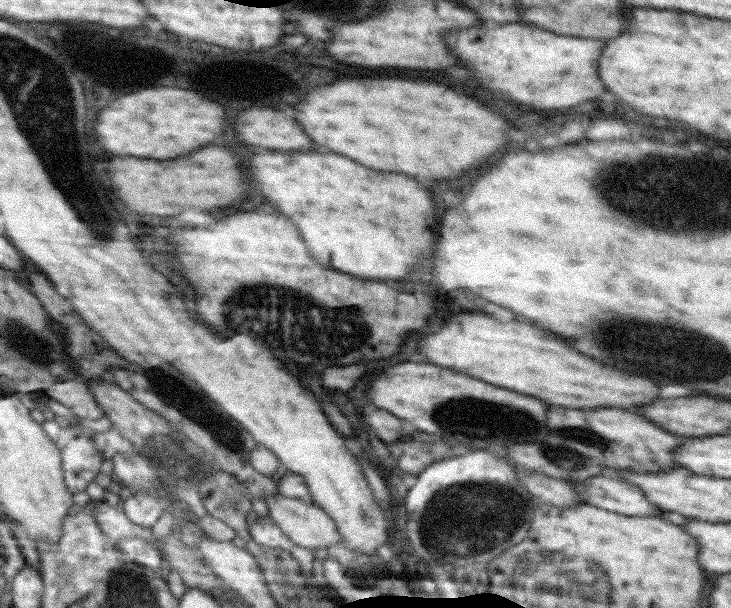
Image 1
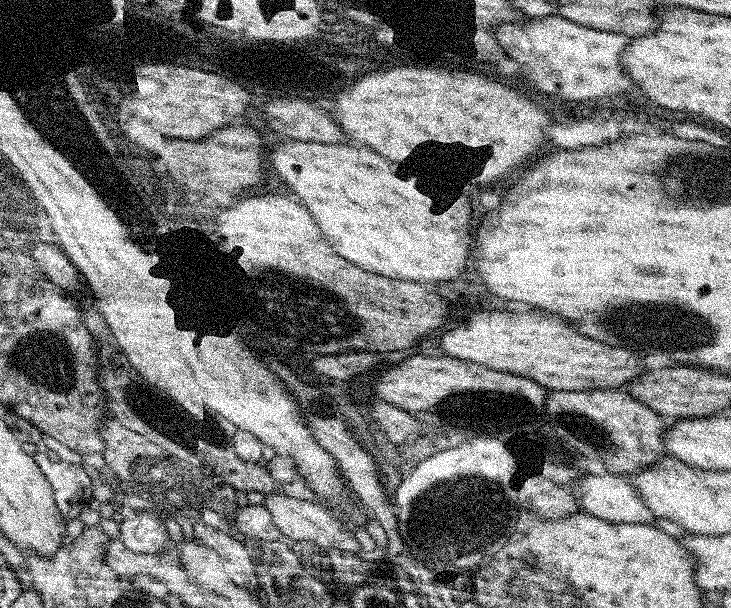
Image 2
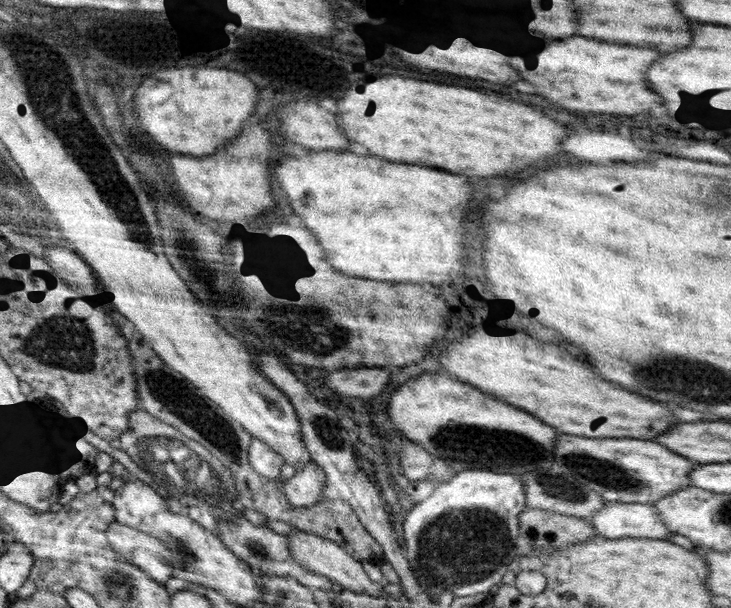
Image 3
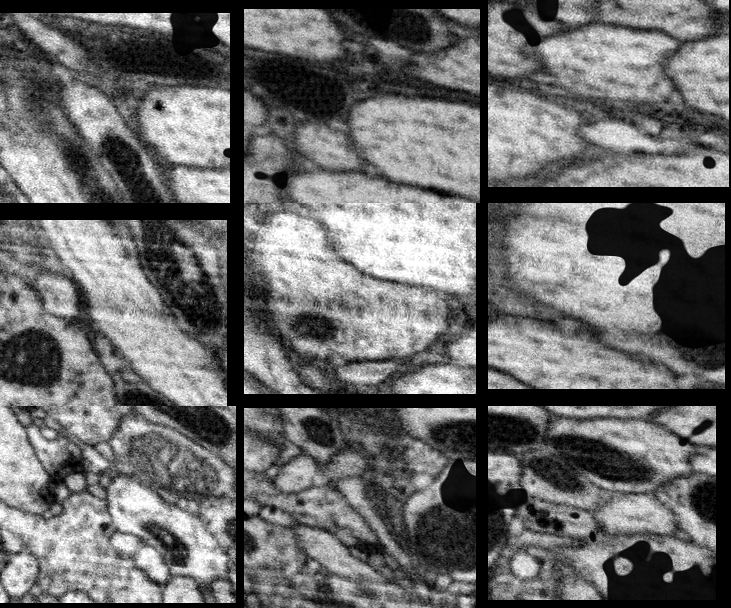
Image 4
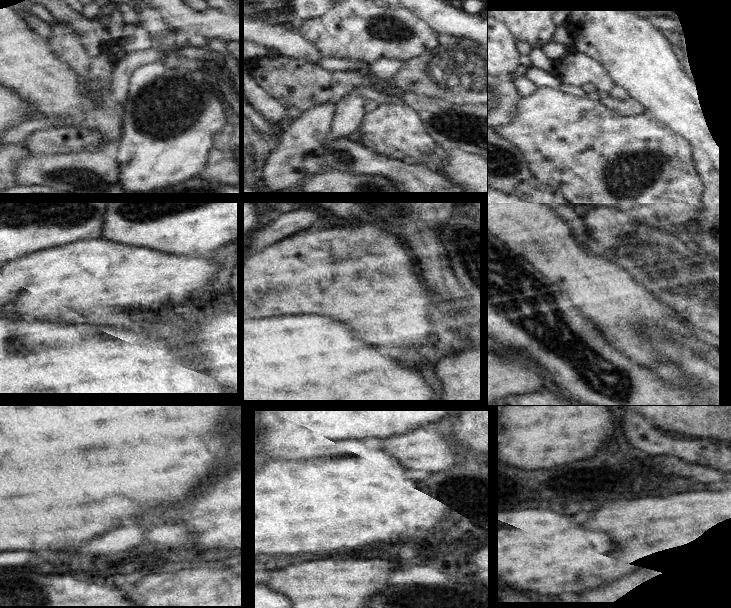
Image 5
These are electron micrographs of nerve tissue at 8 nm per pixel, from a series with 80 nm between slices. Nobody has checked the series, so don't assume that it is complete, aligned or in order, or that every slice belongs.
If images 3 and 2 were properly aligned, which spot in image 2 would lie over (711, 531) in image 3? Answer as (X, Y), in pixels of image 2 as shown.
(713, 518)

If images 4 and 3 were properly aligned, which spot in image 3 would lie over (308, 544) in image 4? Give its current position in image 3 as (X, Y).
(326, 560)

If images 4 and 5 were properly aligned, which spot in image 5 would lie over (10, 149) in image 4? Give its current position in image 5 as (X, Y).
(714, 349)

